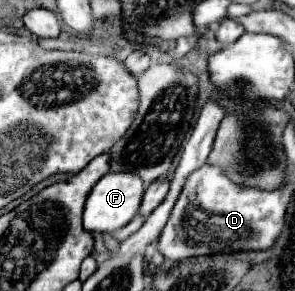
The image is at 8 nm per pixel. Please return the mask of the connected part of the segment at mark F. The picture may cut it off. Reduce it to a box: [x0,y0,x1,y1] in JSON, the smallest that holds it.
[83,173,145,233]

